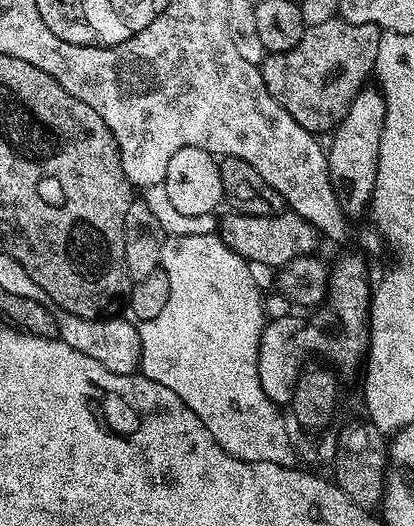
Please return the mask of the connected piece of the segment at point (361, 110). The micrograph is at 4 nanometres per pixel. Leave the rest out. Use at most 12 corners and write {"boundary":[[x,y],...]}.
{"boundary":[[365,87],[327,146],[349,215],[369,208],[378,179],[384,94]]}

